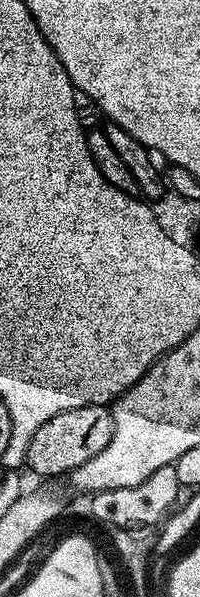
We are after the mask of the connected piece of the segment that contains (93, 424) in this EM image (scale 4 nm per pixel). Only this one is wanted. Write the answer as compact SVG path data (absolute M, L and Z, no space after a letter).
M83 406L77 410L67 410L42 424L38 432L28 442L26 455L27 469L41 474L44 478L56 478L59 474L71 475L82 464L94 460L106 444L110 444L110 436L114 432L112 412L108 406Z

